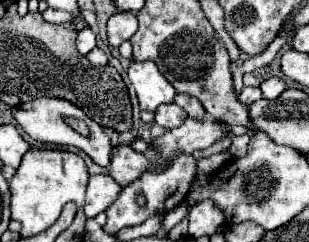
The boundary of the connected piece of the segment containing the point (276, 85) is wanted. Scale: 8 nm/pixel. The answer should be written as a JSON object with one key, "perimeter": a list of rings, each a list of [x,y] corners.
{"perimeter":[[[269,78],[261,82],[261,92],[263,92],[263,98],[267,100],[275,100],[283,90],[285,90],[285,84],[279,78]]]}

